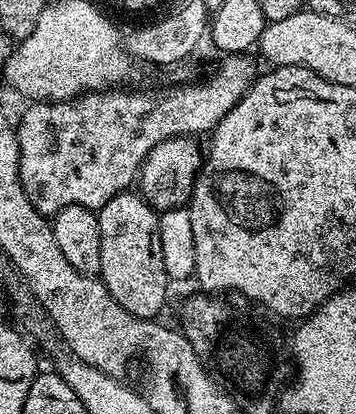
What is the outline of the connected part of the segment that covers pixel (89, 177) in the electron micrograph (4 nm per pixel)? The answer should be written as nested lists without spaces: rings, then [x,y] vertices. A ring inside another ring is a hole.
[[[248,53],[225,54],[221,58],[224,60],[221,61],[220,68],[205,83],[200,83],[197,87],[172,87],[169,91],[158,92],[157,95],[152,91],[120,91],[124,89],[109,89],[103,92],[103,94],[89,93],[77,98],[75,101],[65,101],[62,103],[40,101],[40,111],[35,111],[32,106],[29,106],[25,110],[25,115],[20,119],[20,127],[18,123],[16,139],[20,143],[20,183],[24,187],[26,194],[28,194],[28,199],[32,202],[32,206],[45,217],[54,217],[58,212],[70,205],[82,205],[83,207],[91,207],[93,209],[104,207],[106,201],[110,201],[115,195],[119,195],[121,191],[129,190],[137,182],[140,167],[143,165],[144,159],[159,142],[180,136],[196,137],[199,136],[199,131],[208,133],[211,132],[212,128],[220,124],[222,117],[226,117],[226,113],[230,113],[230,109],[234,109],[234,105],[238,105],[238,101],[256,84],[258,70],[256,71],[256,63],[251,59],[252,57]]]

